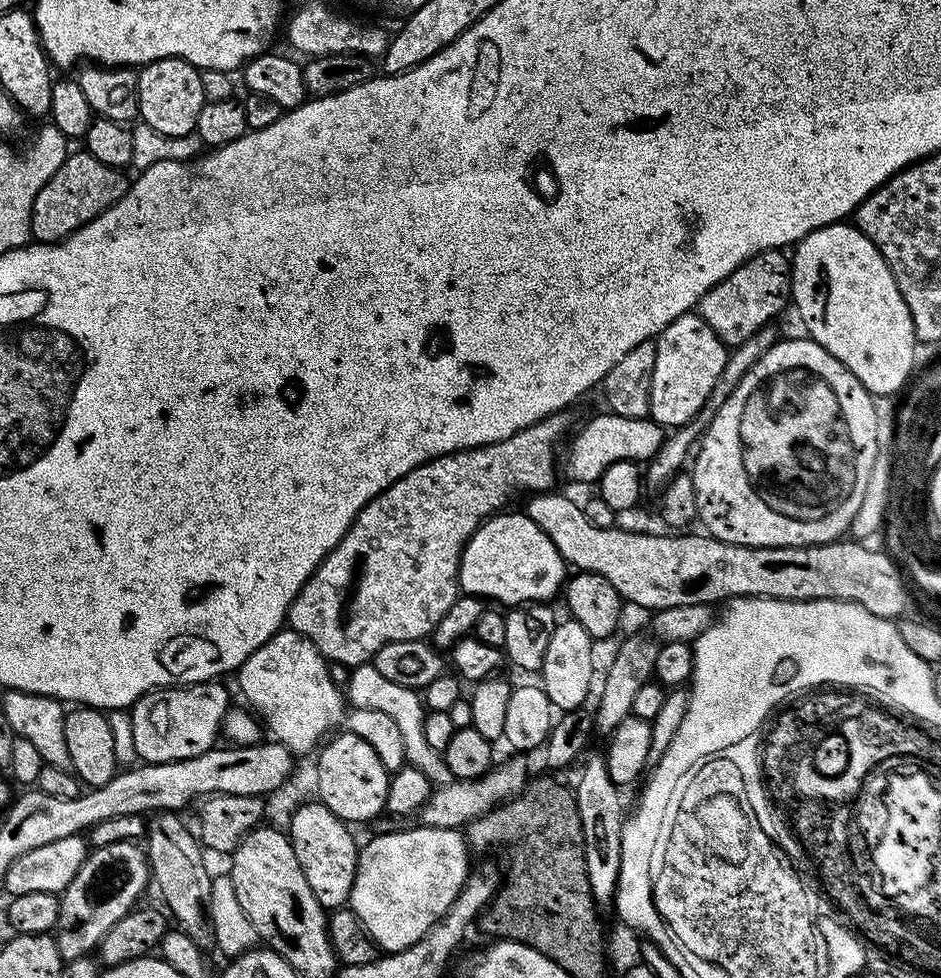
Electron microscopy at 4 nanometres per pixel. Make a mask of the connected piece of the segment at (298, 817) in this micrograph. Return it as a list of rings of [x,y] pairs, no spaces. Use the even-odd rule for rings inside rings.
[[[319,802],[302,805],[293,814],[292,825],[286,828],[298,858],[298,866],[302,866],[302,874],[306,874],[310,890],[314,890],[314,898],[318,898],[326,910],[343,908],[352,899],[358,843],[352,837],[351,830],[345,821],[339,820],[326,805]]]

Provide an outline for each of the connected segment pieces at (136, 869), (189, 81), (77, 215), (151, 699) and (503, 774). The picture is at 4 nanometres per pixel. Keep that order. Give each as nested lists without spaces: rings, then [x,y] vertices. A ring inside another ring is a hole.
[[[110,843],[93,849],[59,897],[58,918],[52,935],[64,962],[89,955],[101,938],[137,905],[149,882],[147,855],[137,843]]]
[[[167,56],[143,65],[138,72],[139,119],[145,120],[160,136],[192,136],[198,114],[206,103],[202,94],[201,69],[177,56]]]
[[[73,151],[34,198],[31,239],[42,244],[55,244],[98,218],[98,214],[114,206],[128,192],[130,180],[124,175],[121,169],[98,162],[98,158],[89,152]]]
[[[206,680],[202,684],[158,688],[141,696],[130,709],[137,757],[145,764],[165,764],[194,758],[213,748],[230,707],[228,692],[220,684]]]
[[[512,754],[505,764],[497,763],[488,769],[483,776],[474,780],[453,779],[449,784],[441,784],[433,791],[431,798],[420,807],[419,823],[425,828],[459,828],[463,829],[471,820],[478,819],[496,805],[520,795],[529,779],[528,764],[523,755]]]

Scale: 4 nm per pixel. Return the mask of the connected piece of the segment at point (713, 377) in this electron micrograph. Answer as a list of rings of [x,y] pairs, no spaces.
[[[698,314],[679,316],[674,322],[666,326],[660,335],[655,337],[656,353],[654,354],[654,382],[650,382],[650,410],[648,416],[655,420],[665,430],[675,430],[691,422],[702,409],[703,403],[714,390],[714,382],[718,382],[718,374],[728,361],[729,349],[720,341],[718,334],[702,322]]]

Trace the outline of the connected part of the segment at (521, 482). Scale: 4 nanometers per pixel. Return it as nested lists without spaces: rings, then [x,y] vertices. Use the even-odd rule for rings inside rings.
[[[556,412],[544,420],[539,420],[534,426],[526,426],[526,430],[518,430],[518,434],[510,434],[502,442],[486,444],[483,448],[470,448],[462,452],[452,452],[448,456],[439,456],[433,460],[427,460],[425,464],[418,465],[414,470],[410,470],[398,482],[394,482],[382,494],[378,494],[371,502],[359,512],[354,518],[354,522],[346,530],[346,534],[338,542],[338,546],[333,552],[328,553],[318,567],[316,572],[302,586],[302,590],[294,598],[294,602],[288,607],[287,627],[304,635],[312,640],[314,646],[321,652],[328,662],[333,665],[348,664],[355,666],[367,664],[375,656],[382,646],[386,646],[391,640],[423,640],[431,637],[439,620],[446,615],[458,597],[458,577],[460,574],[460,559],[464,553],[464,547],[468,545],[468,539],[479,530],[481,524],[490,516],[497,515],[505,507],[508,496],[515,492],[523,494],[535,494],[549,491],[556,480],[556,447],[560,444],[560,439],[564,435],[567,437],[568,420],[564,412]]]

